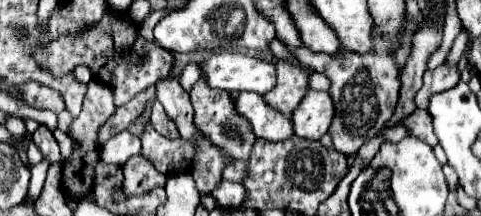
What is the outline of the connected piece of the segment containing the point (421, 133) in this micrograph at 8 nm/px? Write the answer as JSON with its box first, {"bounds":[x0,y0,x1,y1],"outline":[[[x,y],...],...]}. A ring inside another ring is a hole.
{"bounds":[401,110,437,146],"outline":[[[415,110],[411,116],[407,116],[403,122],[401,122],[411,136],[417,136],[421,138],[423,142],[427,142],[429,146],[435,146],[437,144],[437,138],[433,134],[433,124],[427,122],[427,118],[419,116],[419,110]]]}

